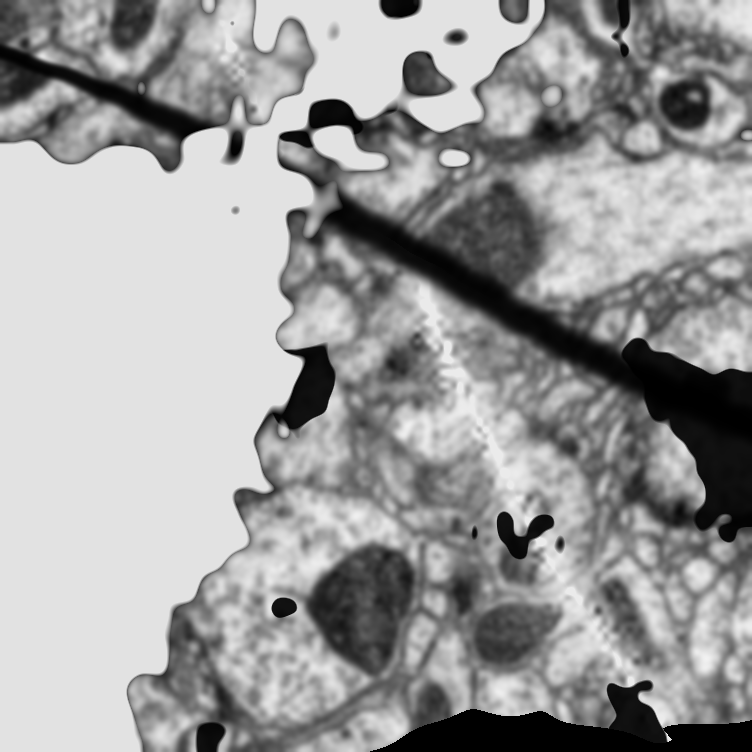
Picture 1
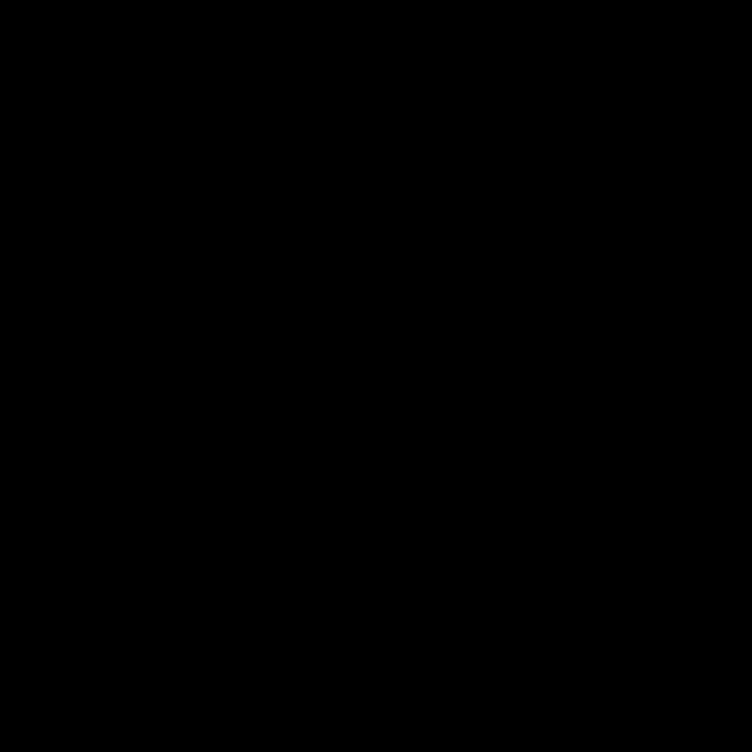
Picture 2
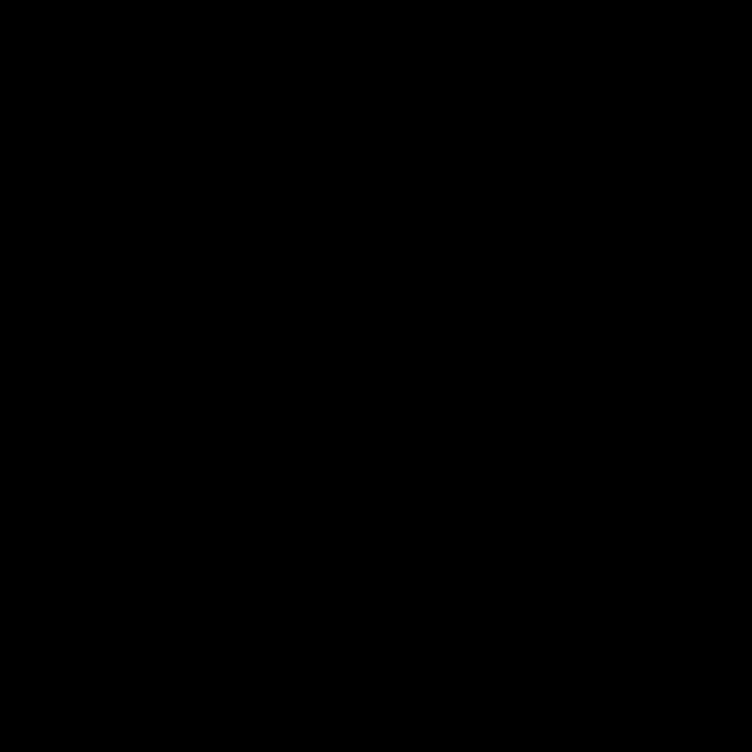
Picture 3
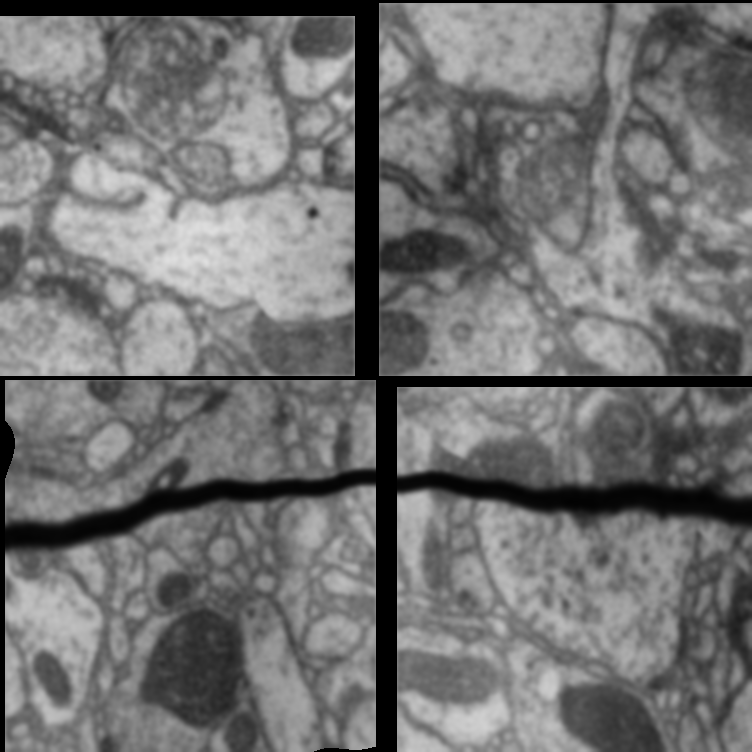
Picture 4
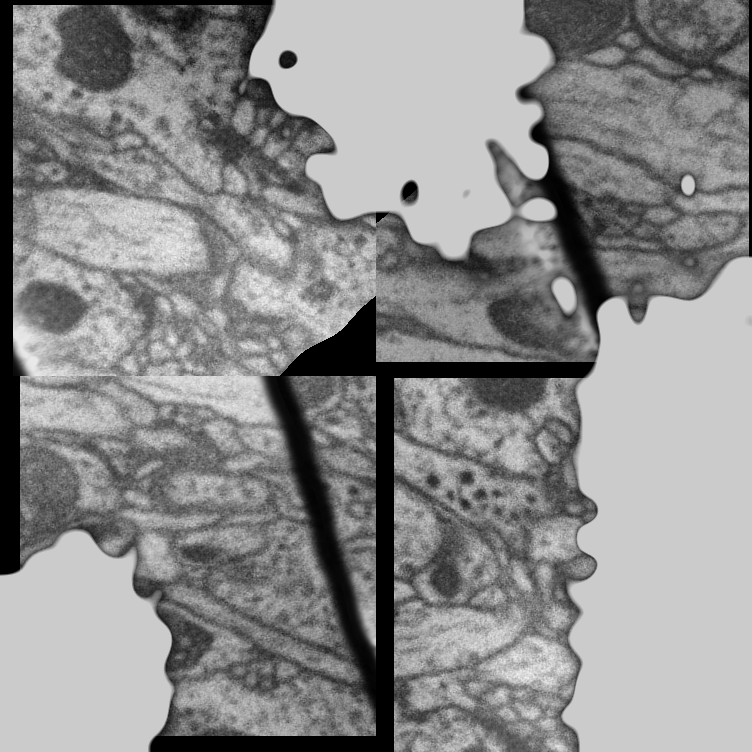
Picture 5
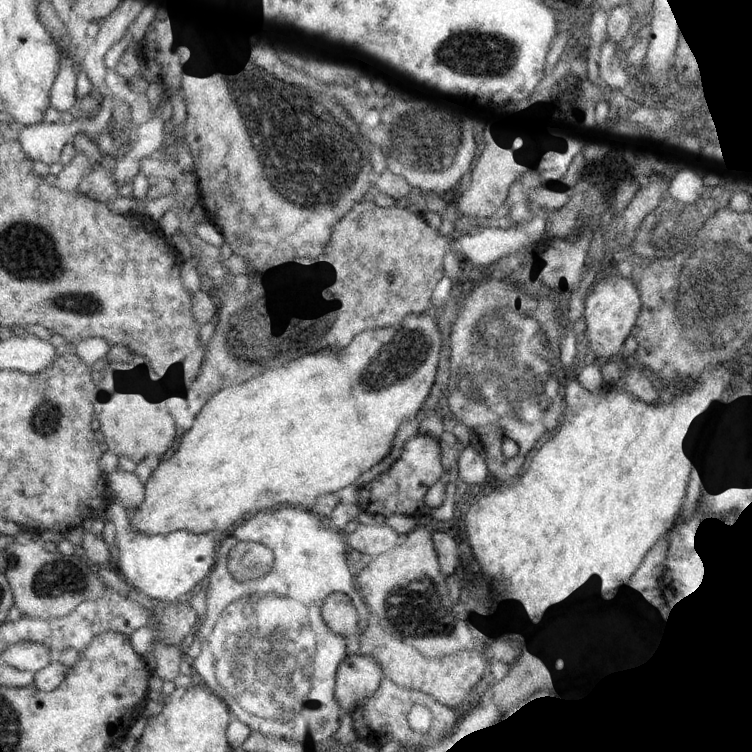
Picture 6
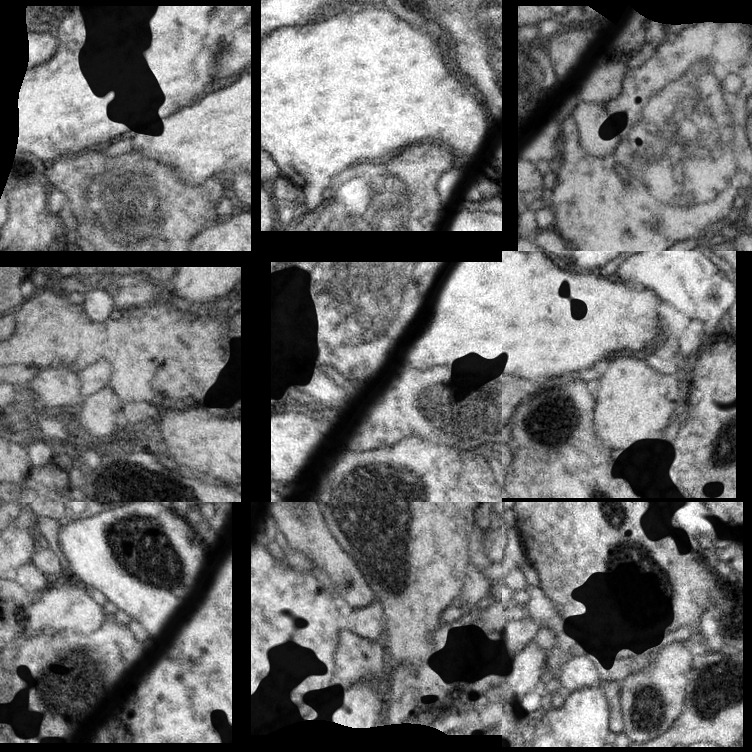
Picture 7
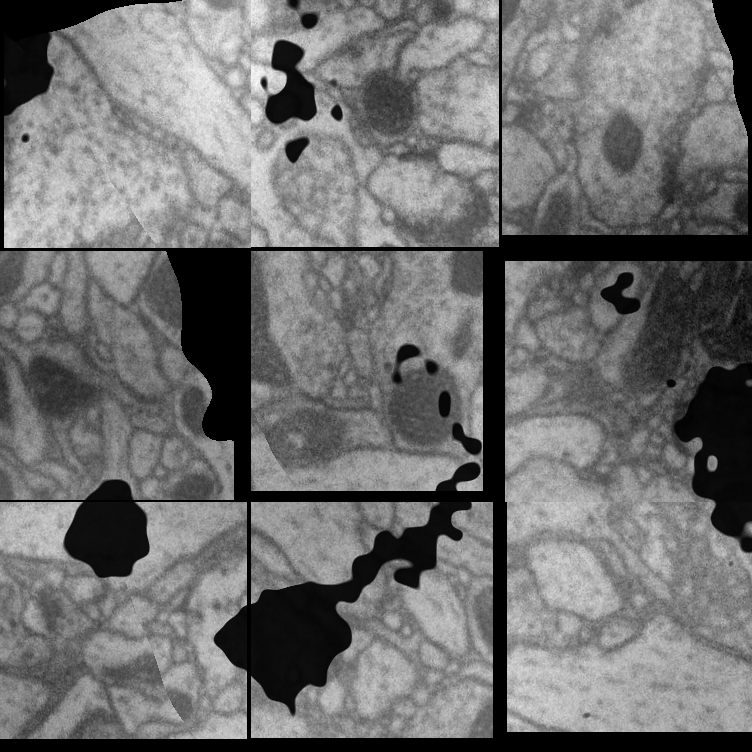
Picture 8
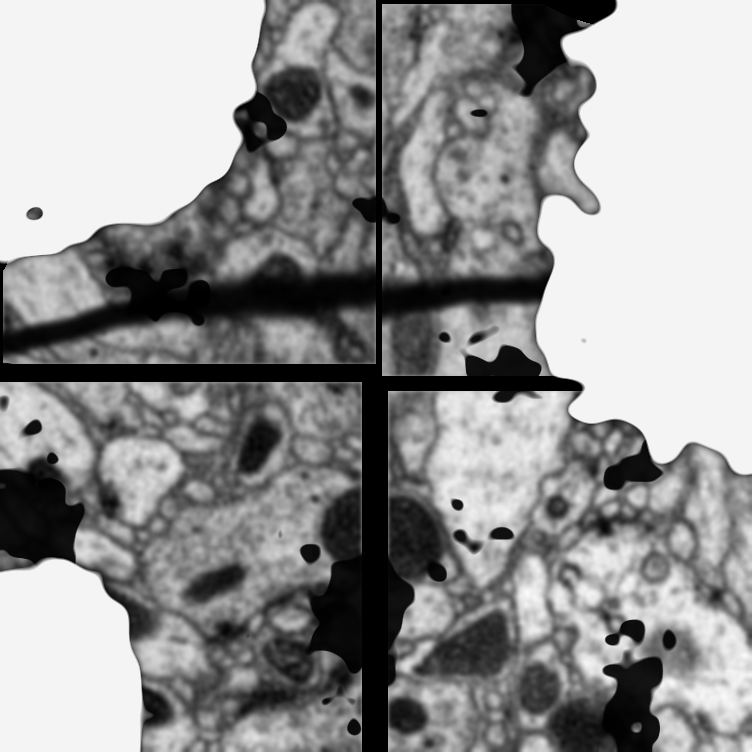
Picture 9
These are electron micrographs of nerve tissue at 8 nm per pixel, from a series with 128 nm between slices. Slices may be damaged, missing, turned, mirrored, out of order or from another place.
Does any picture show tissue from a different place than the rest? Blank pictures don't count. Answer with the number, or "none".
5

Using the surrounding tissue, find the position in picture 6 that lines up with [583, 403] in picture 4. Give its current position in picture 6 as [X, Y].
[422, 177]

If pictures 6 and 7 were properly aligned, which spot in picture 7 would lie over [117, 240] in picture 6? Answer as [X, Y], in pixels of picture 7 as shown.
[565, 558]

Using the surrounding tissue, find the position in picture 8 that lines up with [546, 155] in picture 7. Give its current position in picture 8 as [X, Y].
[185, 672]

